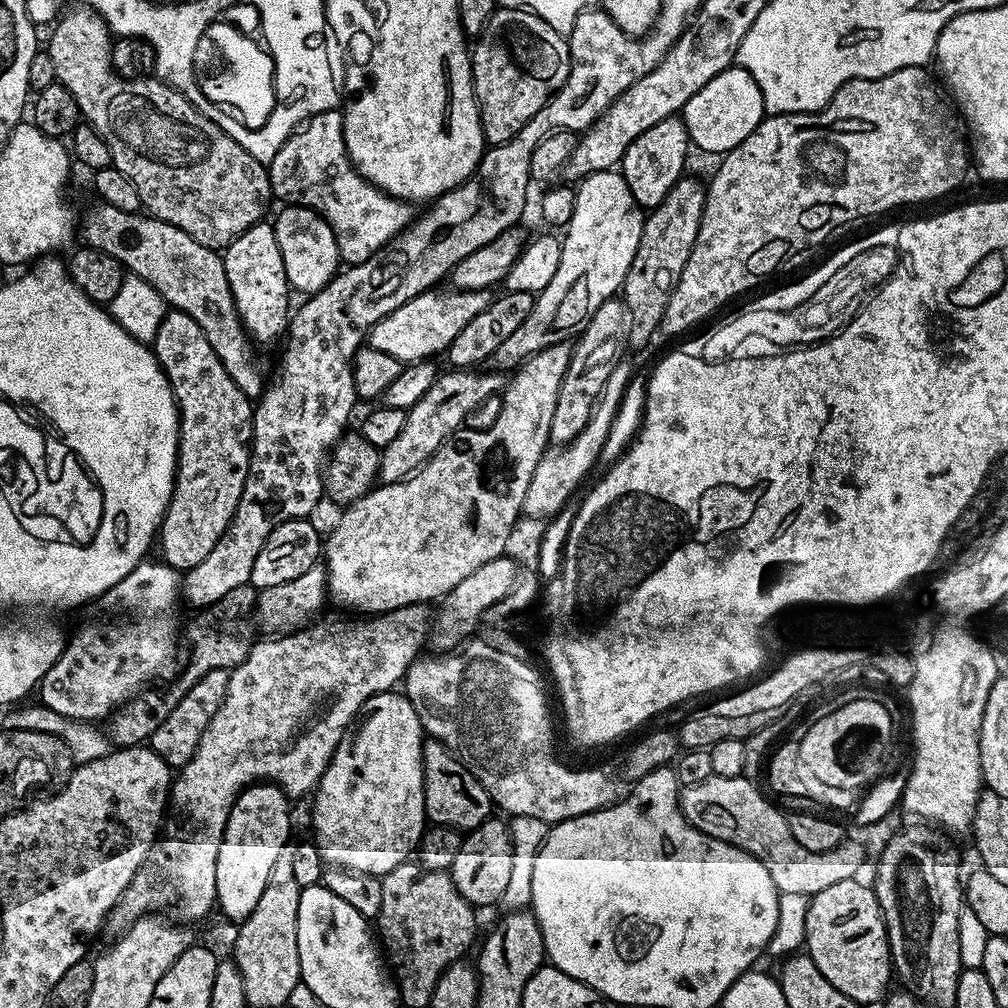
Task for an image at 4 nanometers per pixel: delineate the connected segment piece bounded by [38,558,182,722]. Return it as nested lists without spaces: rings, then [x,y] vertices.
[[[145,558],[138,566],[134,566],[134,570],[115,588],[116,601],[113,602],[112,609],[102,613],[97,620],[90,621],[73,640],[71,637],[65,643],[64,653],[56,659],[54,666],[50,666],[50,670],[40,681],[39,701],[50,710],[54,710],[54,714],[66,714],[66,718],[89,722],[107,721],[117,708],[120,708],[126,700],[131,700],[157,675],[155,672],[164,663],[167,665],[175,657],[178,633],[182,628],[182,620],[180,624],[182,576],[170,565],[159,559],[156,559],[157,561],[152,559]]]

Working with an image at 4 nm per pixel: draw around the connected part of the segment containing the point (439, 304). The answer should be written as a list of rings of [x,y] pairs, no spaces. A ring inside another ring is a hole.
[[[429,290],[410,298],[406,306],[398,306],[382,322],[378,322],[368,333],[367,343],[374,350],[382,350],[382,354],[390,354],[390,358],[398,358],[402,362],[419,362],[435,357],[435,352],[447,353],[450,342],[474,318],[474,314],[482,314],[490,299],[487,291],[483,292],[438,292]]]

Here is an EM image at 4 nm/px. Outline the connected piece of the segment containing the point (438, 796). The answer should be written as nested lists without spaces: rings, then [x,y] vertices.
[[[435,738],[424,741],[424,814],[441,828],[471,830],[490,819],[494,805],[490,794],[450,749]]]

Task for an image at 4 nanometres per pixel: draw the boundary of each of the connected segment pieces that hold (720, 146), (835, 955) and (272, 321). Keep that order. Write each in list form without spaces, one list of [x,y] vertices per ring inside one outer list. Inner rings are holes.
[[[734,64],[690,98],[684,107],[682,119],[695,149],[698,147],[720,156],[737,148],[759,126],[765,115],[761,87],[749,71]]]
[[[863,879],[838,882],[811,897],[806,910],[806,954],[818,966],[818,970],[846,998],[858,1002],[862,1006],[879,1005],[889,995],[888,983],[893,983],[892,956],[888,952],[888,935],[884,925],[884,915],[878,906],[875,887],[863,884]]]
[[[261,222],[250,226],[250,230],[238,234],[238,238],[234,238],[234,242],[223,249],[222,255],[236,313],[240,316],[245,332],[257,345],[272,344],[276,339],[279,341],[288,330],[290,285],[272,224]]]

